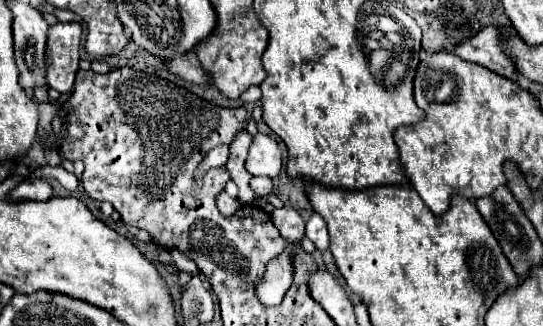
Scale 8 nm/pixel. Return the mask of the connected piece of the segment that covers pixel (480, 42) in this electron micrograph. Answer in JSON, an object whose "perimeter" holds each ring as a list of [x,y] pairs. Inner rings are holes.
{"perimeter":[[[488,25],[472,39],[466,39],[462,45],[454,49],[454,53],[470,63],[484,65],[494,73],[518,83],[518,69],[514,67],[512,59],[504,55],[504,37],[498,27]]]}

